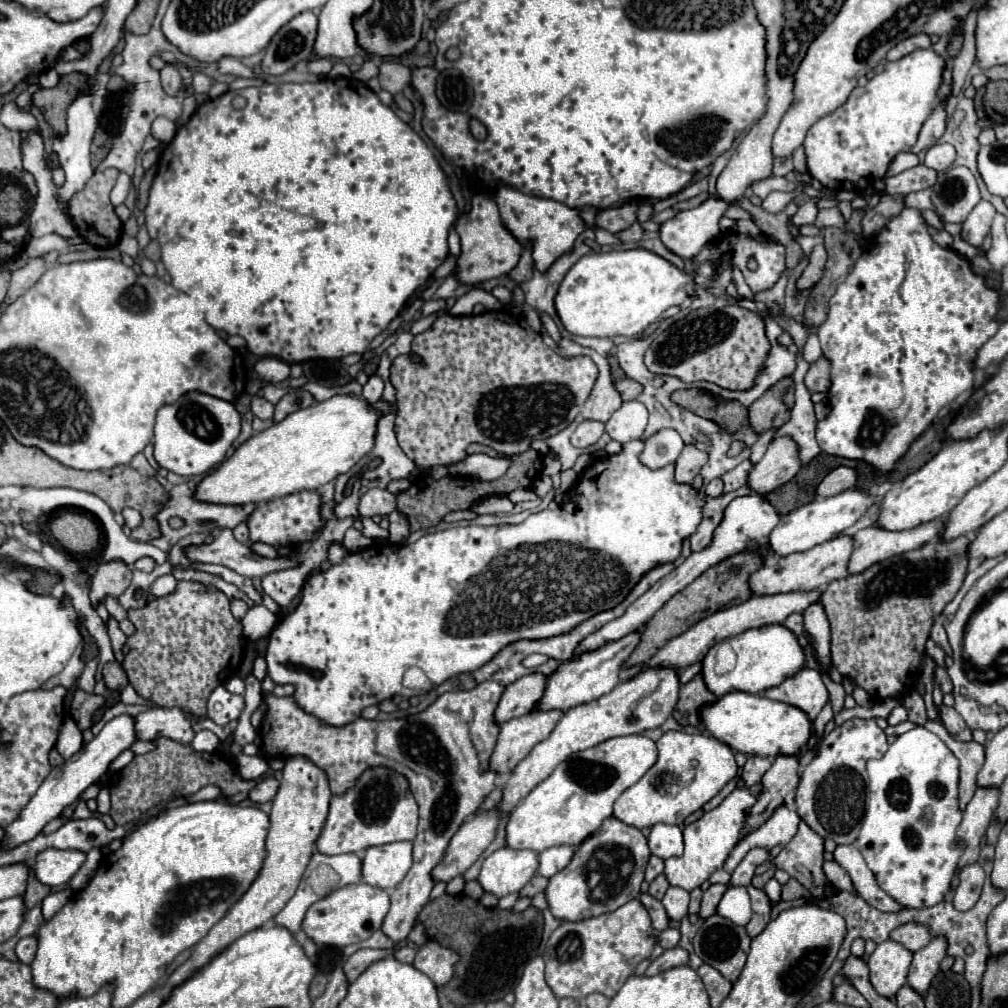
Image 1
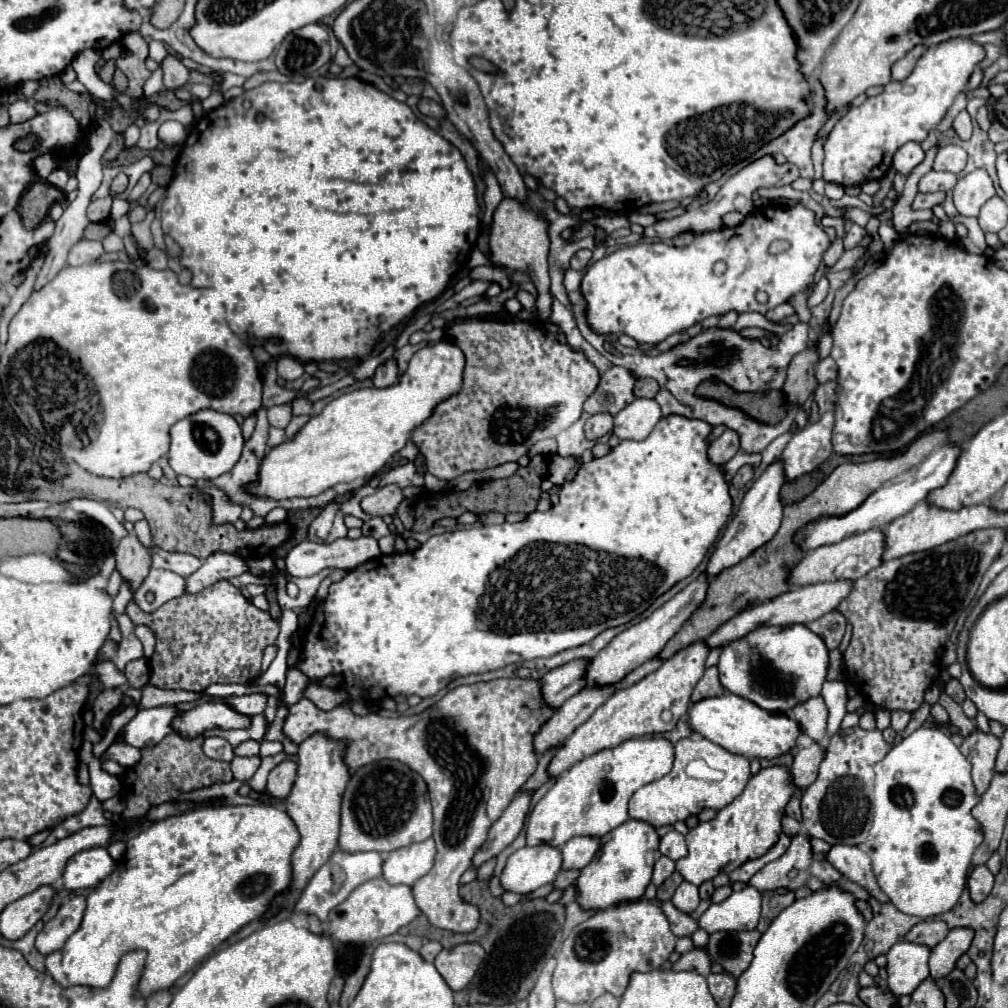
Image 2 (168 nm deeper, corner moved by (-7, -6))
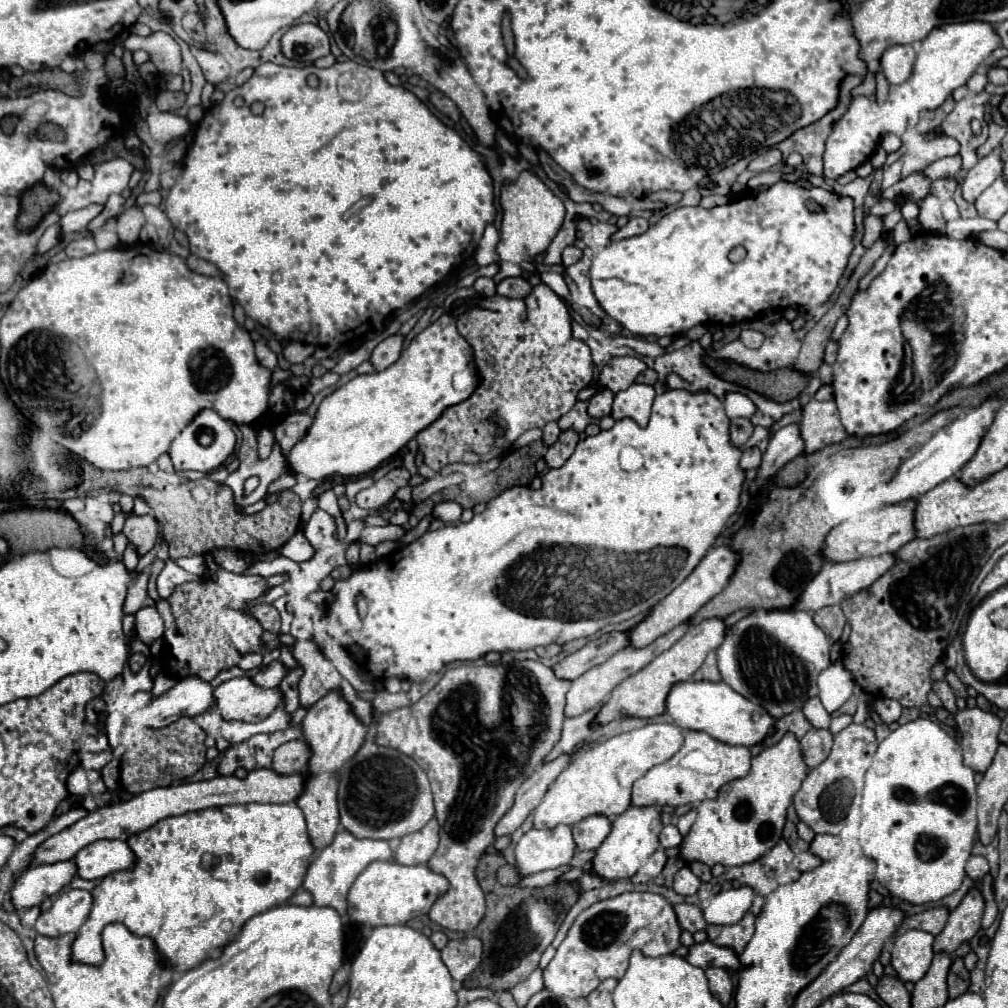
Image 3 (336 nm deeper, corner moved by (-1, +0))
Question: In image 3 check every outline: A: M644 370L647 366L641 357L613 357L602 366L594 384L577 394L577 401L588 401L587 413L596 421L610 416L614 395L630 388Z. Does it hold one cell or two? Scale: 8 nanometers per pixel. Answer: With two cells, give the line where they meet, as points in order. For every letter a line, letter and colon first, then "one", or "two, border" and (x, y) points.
A: two, border (614, 394), (609, 389), (601, 389), (586, 400)

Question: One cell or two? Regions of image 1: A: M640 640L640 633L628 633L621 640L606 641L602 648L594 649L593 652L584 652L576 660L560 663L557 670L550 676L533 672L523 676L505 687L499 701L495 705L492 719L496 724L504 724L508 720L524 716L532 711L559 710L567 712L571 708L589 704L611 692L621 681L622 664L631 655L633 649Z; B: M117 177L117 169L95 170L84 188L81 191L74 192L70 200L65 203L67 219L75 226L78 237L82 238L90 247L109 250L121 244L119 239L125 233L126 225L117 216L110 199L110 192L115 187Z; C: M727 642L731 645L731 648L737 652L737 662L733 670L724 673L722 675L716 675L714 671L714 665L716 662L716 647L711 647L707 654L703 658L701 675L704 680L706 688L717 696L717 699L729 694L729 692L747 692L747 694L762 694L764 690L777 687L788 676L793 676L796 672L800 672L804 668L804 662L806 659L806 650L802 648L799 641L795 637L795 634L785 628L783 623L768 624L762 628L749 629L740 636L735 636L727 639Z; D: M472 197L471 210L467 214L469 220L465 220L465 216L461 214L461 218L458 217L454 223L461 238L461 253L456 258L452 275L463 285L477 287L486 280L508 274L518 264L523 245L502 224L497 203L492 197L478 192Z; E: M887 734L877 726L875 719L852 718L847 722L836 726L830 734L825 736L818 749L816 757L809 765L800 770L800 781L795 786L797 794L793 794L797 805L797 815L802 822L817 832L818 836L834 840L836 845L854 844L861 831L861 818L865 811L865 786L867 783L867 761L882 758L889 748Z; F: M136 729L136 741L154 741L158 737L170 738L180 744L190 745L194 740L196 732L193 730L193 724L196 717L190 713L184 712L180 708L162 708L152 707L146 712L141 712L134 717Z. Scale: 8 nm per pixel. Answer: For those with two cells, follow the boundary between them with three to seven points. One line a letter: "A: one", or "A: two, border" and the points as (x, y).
A: two, border (548, 676), (544, 690), (536, 702), (534, 710)
B: one
C: one
D: one
E: one
F: one

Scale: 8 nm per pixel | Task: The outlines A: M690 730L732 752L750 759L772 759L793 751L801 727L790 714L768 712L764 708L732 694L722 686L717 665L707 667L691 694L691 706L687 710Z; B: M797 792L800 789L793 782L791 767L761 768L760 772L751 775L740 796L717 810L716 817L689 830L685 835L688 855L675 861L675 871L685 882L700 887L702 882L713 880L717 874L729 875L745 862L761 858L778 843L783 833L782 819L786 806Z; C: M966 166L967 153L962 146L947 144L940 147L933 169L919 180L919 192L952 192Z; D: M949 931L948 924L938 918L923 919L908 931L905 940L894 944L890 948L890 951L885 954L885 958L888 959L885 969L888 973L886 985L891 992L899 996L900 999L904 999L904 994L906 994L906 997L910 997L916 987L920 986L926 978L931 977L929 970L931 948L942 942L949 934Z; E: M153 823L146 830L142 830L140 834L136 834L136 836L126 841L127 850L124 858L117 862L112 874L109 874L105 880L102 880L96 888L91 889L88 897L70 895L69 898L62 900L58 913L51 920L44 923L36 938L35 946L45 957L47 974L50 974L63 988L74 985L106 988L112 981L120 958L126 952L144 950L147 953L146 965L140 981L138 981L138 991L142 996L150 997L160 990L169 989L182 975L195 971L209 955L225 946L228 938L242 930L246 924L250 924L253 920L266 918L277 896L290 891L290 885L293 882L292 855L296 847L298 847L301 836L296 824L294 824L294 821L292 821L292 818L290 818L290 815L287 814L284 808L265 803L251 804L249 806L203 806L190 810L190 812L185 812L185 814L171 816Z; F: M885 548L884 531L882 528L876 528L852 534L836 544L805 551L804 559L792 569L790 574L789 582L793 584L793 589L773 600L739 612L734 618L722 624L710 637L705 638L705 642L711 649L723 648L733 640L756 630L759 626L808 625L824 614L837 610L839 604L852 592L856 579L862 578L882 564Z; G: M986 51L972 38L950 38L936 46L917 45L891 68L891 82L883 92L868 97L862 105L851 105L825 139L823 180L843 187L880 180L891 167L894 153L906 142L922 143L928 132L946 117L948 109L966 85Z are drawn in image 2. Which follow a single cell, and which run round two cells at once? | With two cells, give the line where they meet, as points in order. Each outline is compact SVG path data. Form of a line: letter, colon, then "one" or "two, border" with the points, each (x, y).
A: two, border (726, 691), (720, 695), (702, 697), (691, 703)
B: one
C: two, border (932, 169), (951, 171), (959, 175)
D: two, border (905, 939), (926, 945), (930, 949)
E: two, border (87, 897), (79, 927), (58, 949), (44, 956)
F: two, border (854, 581), (845, 578), (818, 581), (793, 587)
G: two, border (926, 50), (906, 77), (901, 80), (891, 81)

